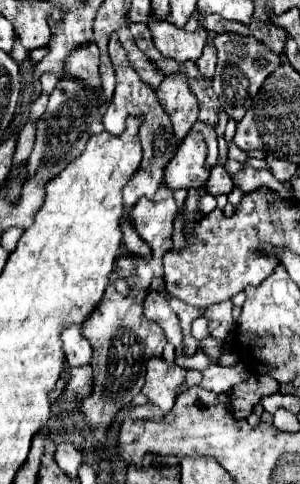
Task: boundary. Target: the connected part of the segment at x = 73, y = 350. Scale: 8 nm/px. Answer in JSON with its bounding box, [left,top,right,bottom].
[62,328,92,366]

